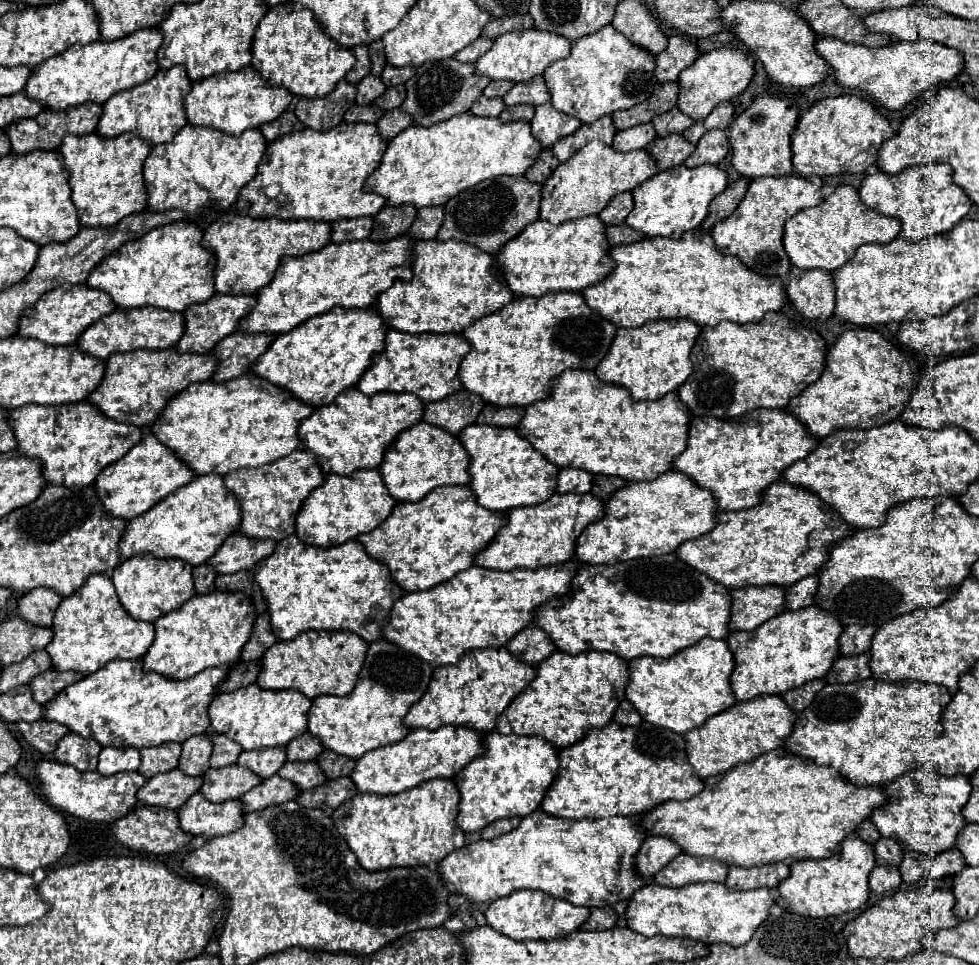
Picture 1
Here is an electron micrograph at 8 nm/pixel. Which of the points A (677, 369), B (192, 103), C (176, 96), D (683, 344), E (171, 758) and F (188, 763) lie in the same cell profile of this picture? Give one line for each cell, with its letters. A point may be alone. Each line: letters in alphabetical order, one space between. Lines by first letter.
A D
B
C
E
F

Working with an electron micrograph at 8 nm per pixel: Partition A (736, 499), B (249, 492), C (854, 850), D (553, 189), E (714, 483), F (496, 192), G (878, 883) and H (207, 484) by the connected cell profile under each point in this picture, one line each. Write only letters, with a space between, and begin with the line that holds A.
A E
B
C
D
F
G
H

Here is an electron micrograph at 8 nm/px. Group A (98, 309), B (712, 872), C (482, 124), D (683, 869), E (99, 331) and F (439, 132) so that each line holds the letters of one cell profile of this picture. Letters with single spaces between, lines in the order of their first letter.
A
B D
C F
E

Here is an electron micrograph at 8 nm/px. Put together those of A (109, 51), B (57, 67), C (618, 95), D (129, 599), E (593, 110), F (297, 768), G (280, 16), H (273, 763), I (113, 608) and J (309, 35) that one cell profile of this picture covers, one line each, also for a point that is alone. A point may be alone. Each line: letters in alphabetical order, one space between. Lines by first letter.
A B
C E
D
F
G J
H
I

